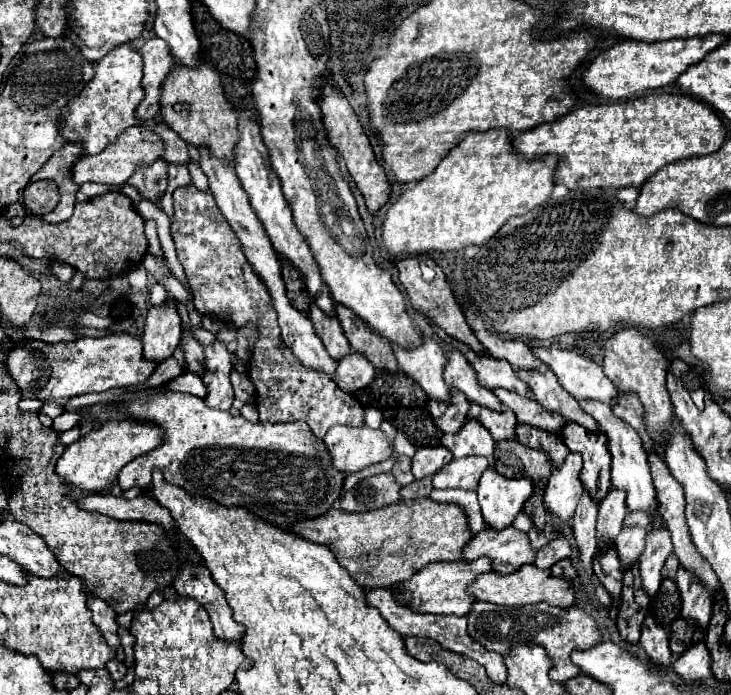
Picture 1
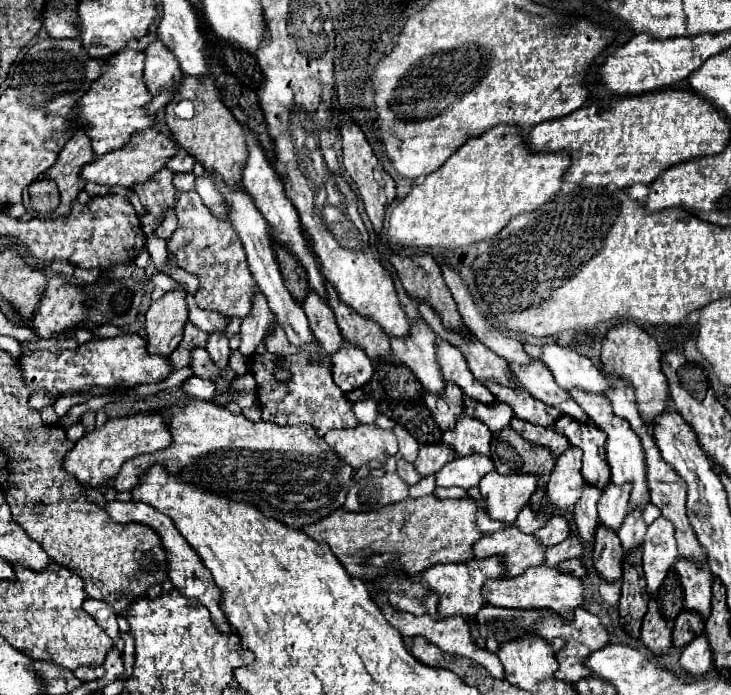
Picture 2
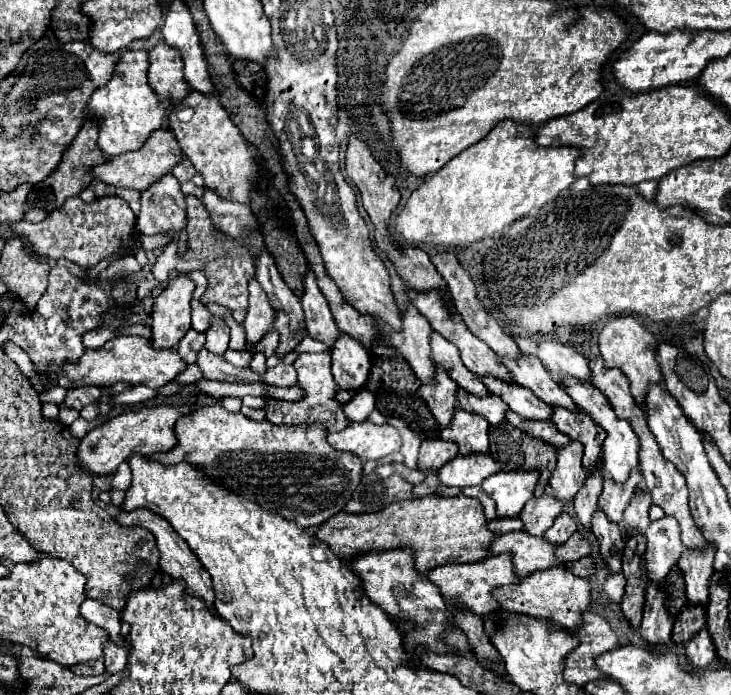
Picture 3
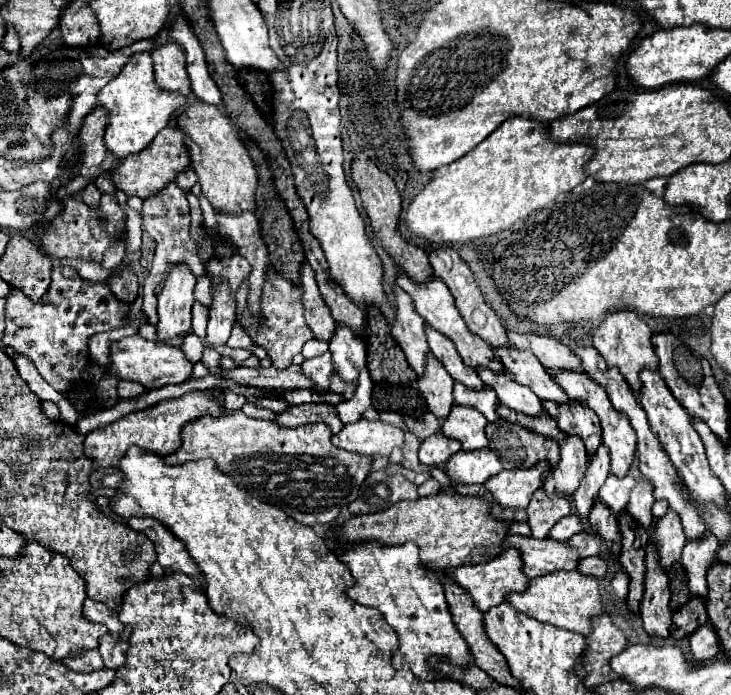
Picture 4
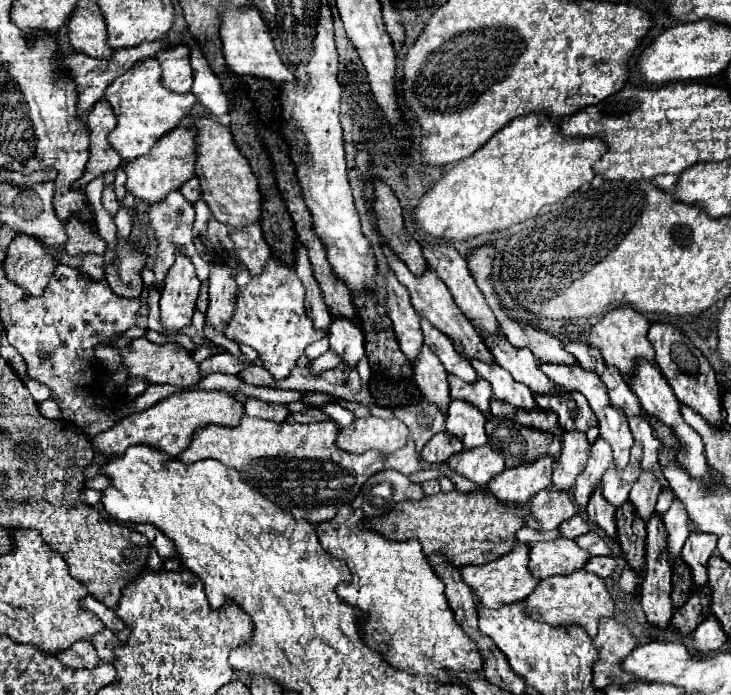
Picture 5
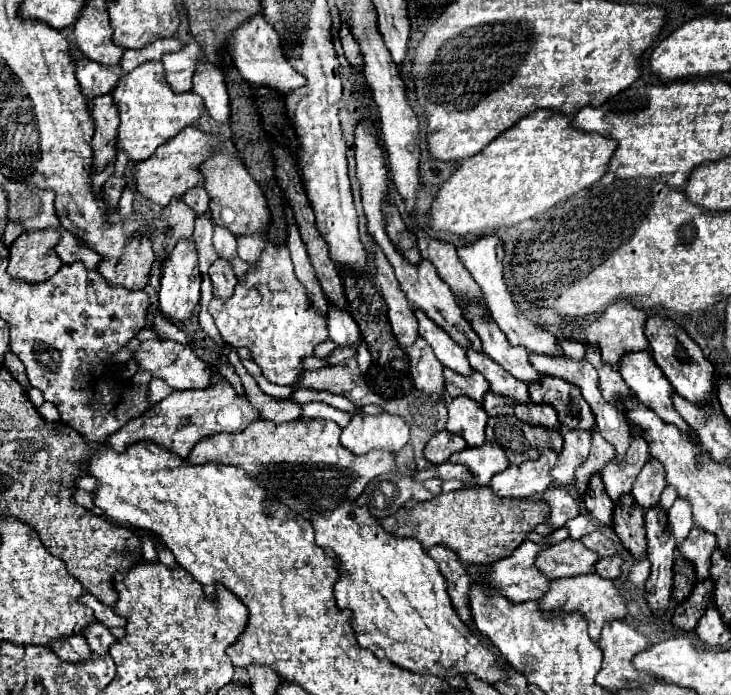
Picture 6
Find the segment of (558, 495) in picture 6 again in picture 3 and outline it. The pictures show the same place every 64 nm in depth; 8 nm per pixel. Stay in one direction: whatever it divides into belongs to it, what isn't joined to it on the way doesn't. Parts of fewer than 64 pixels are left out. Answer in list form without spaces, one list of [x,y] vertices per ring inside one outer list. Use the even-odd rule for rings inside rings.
[[[540,494],[528,500],[524,506],[520,520],[524,522],[524,530],[532,536],[542,536],[556,520],[558,514],[564,512],[564,504],[552,494]]]

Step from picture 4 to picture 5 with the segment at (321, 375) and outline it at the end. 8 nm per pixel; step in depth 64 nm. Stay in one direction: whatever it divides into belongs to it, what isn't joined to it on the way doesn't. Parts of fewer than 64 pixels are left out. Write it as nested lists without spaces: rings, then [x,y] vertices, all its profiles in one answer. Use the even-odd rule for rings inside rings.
[[[328,350],[326,354],[322,354],[320,358],[316,358],[316,360],[312,360],[312,372],[318,376],[320,372],[324,372],[324,370],[330,370],[330,368],[336,368],[338,364],[340,364],[340,356],[334,352],[334,350]]]

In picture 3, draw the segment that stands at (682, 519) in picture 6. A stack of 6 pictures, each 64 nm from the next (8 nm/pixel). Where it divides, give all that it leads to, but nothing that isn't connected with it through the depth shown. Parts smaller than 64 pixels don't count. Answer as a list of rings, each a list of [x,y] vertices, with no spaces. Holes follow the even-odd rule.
[[[664,516],[652,522],[646,530],[646,568],[650,580],[664,580],[670,568],[678,562],[680,554],[684,552],[680,540],[680,526],[674,516]]]

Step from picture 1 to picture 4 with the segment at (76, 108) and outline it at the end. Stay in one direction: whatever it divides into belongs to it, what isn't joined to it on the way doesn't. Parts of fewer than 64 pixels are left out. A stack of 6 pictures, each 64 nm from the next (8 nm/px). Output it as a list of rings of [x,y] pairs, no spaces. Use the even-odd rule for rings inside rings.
[[[136,54],[130,58],[128,66],[124,66],[122,74],[108,82],[100,94],[98,104],[110,112],[108,130],[106,130],[106,146],[118,158],[126,158],[130,154],[138,154],[150,146],[152,138],[168,126],[170,120],[178,116],[178,112],[186,106],[188,98],[180,94],[166,92],[156,86],[154,80],[154,62],[150,54]]]

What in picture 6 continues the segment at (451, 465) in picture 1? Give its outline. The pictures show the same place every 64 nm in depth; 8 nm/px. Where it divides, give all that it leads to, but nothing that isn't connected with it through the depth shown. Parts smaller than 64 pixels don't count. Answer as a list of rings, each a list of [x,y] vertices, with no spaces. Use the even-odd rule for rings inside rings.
[[[484,442],[482,446],[474,446],[474,448],[468,446],[462,452],[452,454],[450,462],[468,466],[476,478],[476,484],[488,484],[494,474],[498,474],[510,464],[504,450],[490,442]]]

